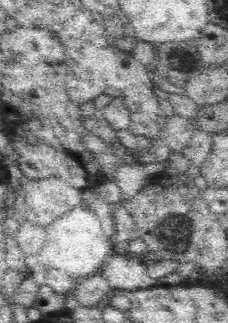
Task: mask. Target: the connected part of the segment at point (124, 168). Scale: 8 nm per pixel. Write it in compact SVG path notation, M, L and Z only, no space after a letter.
M122 163L116 167L112 176L122 189L122 196L124 199L134 197L145 185L149 175L155 175L163 169L161 163L149 163L149 165L131 165L129 163Z

